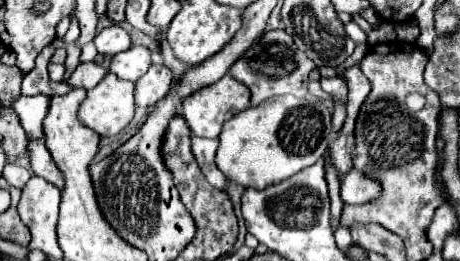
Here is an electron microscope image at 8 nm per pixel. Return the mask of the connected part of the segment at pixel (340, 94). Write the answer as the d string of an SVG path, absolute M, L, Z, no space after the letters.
M320 78L320 82L322 82L322 90L324 90L324 92L328 92L328 94L332 96L332 100L342 102L342 104L346 104L346 102L348 102L348 98L346 98L348 88L346 88L346 84L344 84L340 78L332 78L332 80Z

